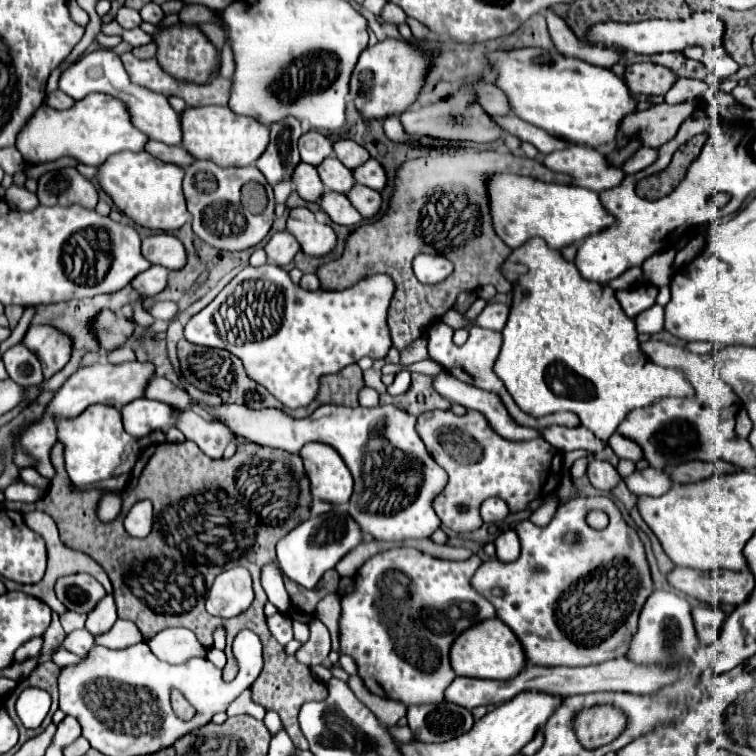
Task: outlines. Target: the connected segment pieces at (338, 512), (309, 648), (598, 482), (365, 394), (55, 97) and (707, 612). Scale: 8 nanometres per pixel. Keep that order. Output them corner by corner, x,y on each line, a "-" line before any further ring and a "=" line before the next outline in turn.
336,507
330,513
312,515
308,521
300,523
296,529
292,529
288,533
288,537
280,539
280,543
276,545
276,553
278,553
280,567
288,575
288,579
300,581
300,585
306,589
314,589
316,583
322,579
322,575
328,569
334,569
336,563
360,543
362,543
360,525
356,525
356,521
352,521
346,507
=
316,617
308,623
308,627
310,627
310,639
296,651
296,655
300,663
312,667
326,661
330,653
330,633
320,621
316,621
=
588,455
588,479
600,491
610,491
618,485
620,475
608,461
598,461
594,455
=
364,387
360,391
360,405
362,407
376,407
378,405
378,393
370,387
=
54,91
54,93
50,93
50,95
48,95
48,105
50,105
52,109
64,111
64,109
68,109
68,107
72,107
72,105
74,105
74,99
72,99
72,97
68,97
68,95
66,95
66,93
62,93
62,91
=
698,605
692,609
692,619
694,619
696,635
698,635
700,643
710,645
720,635
724,621
726,621
726,613
716,607
710,607
710,605
704,605
704,607

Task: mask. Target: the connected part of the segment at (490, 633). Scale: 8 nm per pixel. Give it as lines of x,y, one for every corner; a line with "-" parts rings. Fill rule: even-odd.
500,619
484,621
472,629
466,629
454,645
452,645
452,669
456,675
464,677
478,677
478,679
494,679
494,681
510,681
512,677
520,675
528,667
526,653
522,649
522,643
514,635
514,631
502,623

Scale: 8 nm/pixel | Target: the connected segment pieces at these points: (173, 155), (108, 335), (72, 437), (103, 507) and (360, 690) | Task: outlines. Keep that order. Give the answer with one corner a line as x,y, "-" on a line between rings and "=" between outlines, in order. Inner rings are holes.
148,141
146,149
154,157
158,157
158,159
162,159
166,163
180,165
180,167
188,167
188,165
192,165
192,161
196,161
196,157
190,155
186,149
182,149
182,147
168,147
168,145
160,143
160,141
=
102,309
90,323
90,333
96,337
98,345
108,353
126,345
126,341
134,335
136,329
138,325
134,319
126,319
114,313
112,309
=
98,403
98,405
90,405
76,419
62,419
58,423
58,439
64,443
66,471
70,481
76,487
84,487
110,479
114,475
130,473
140,455
140,449
146,447
146,443
154,443
154,433
144,439
132,437
122,427
120,409
=
108,493
106,497
102,497
102,501
100,501
100,505
98,505
98,517
100,517
102,521
112,521
112,519
120,513
120,505
122,505
120,497
=
350,679
348,685
350,685
352,693
378,717
378,721
382,725
394,727
398,723
398,719
402,719
406,715
406,705
404,703
394,701
394,699
382,699
382,697
370,693
366,689
366,685
362,683
362,679

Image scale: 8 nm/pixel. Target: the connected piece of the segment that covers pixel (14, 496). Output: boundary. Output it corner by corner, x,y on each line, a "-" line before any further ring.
12,483
6,489
6,499
8,501
22,501
22,503
34,503
42,497
42,491
38,487
26,485
26,483

